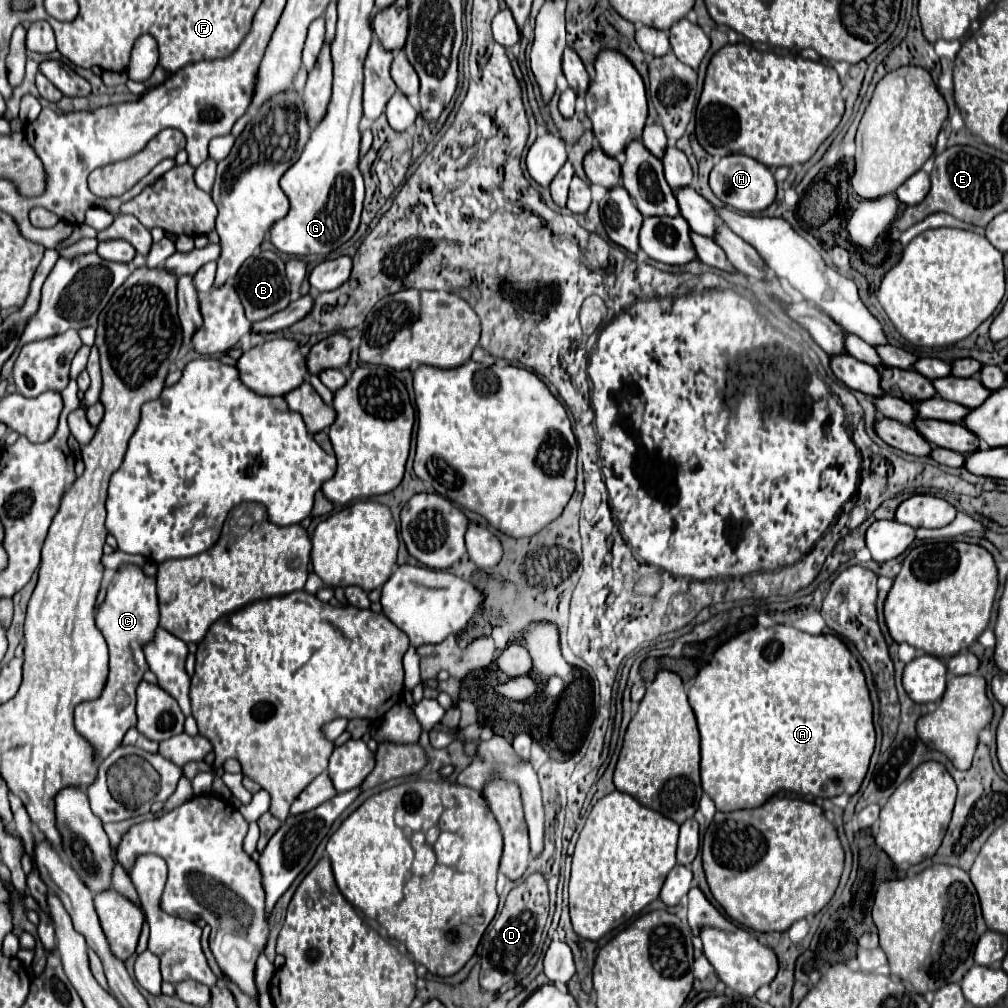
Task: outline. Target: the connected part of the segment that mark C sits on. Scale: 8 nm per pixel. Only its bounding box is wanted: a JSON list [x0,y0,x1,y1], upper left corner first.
[75,564,159,758]

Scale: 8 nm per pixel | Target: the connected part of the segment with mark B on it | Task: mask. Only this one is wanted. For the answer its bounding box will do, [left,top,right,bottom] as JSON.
[233,252,289,322]

